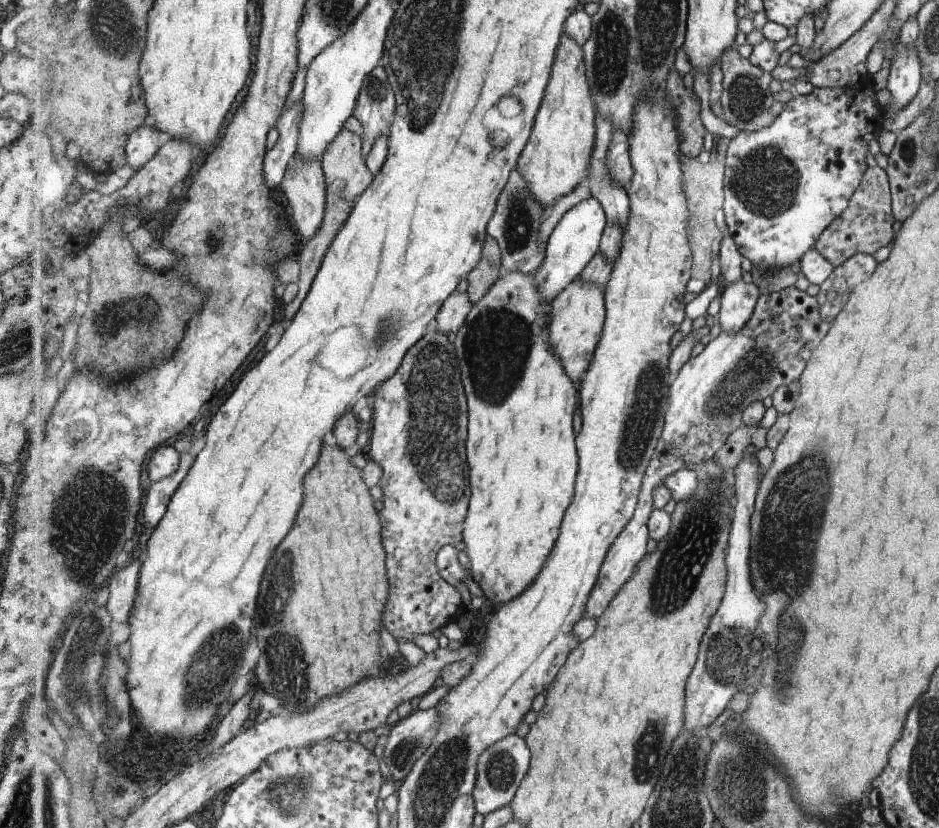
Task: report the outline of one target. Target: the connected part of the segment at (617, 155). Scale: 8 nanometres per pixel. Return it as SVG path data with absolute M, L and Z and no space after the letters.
M615 130L612 135L607 166L611 170L611 178L617 184L621 184L621 186L626 188L631 184L635 169L630 153L630 138L628 134L623 133L623 130Z

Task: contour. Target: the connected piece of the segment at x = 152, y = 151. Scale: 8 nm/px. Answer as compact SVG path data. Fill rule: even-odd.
M151 122L137 128L126 145L128 164L136 170L143 168L159 152L165 139L166 135Z

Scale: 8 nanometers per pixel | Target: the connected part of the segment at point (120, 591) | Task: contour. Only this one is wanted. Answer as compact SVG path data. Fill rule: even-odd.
M134 558L129 565L117 570L109 581L109 596L106 606L114 624L129 622L129 616L131 616L131 610L133 610L135 598L137 598L142 566L143 563L141 564Z

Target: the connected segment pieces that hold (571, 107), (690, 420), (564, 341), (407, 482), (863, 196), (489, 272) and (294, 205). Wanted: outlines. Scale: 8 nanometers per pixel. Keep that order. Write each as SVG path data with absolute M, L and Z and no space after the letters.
M564 33L532 136L516 166L519 174L527 180L533 198L548 210L589 177L591 154L597 134L598 110L589 86L584 56L584 46Z
M797 286L772 293L762 291L755 312L741 333L721 331L699 355L686 362L671 380L664 430L646 471L636 514L609 550L586 616L597 620L604 617L621 590L633 579L639 562L646 558L648 525L657 510L658 488L682 469L712 459L731 433L743 425L744 411L753 402L772 398L781 386L798 381L831 328L832 324L821 318L817 296L809 296Z
M580 276L552 301L549 343L573 383L583 382L600 345L606 321L606 290Z
M429 328L428 333L405 356L397 374L393 374L374 392L372 438L367 454L383 468L380 480L384 490L380 510L384 526L382 540L389 552L389 597L383 624L395 640L415 640L423 634L455 622L462 607L460 590L441 576L437 555L447 545L464 542L465 519L470 507L471 482L467 462L467 424L469 407L456 346L443 332Z
M868 167L863 182L851 198L849 208L841 218L837 218L828 229L825 229L814 247L825 260L829 260L835 268L851 260L856 254L875 254L877 248L887 246L893 238L891 232L890 192L886 172L877 167Z
M488 235L483 247L483 258L477 268L469 274L467 292L475 305L483 298L504 271L502 246L496 238Z
M296 155L289 162L281 188L284 191L285 201L292 208L297 235L307 240L315 238L315 234L323 226L325 210L327 210L328 186L325 184L325 172L321 168L321 161L303 160L301 156Z

